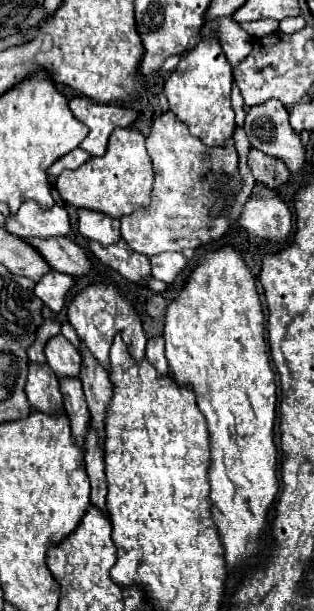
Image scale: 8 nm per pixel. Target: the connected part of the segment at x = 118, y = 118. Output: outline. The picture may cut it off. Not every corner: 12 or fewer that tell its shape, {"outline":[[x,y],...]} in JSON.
{"outline":[[79,96],[69,100],[89,128],[79,148],[103,156],[113,128],[129,128],[135,110]]}

